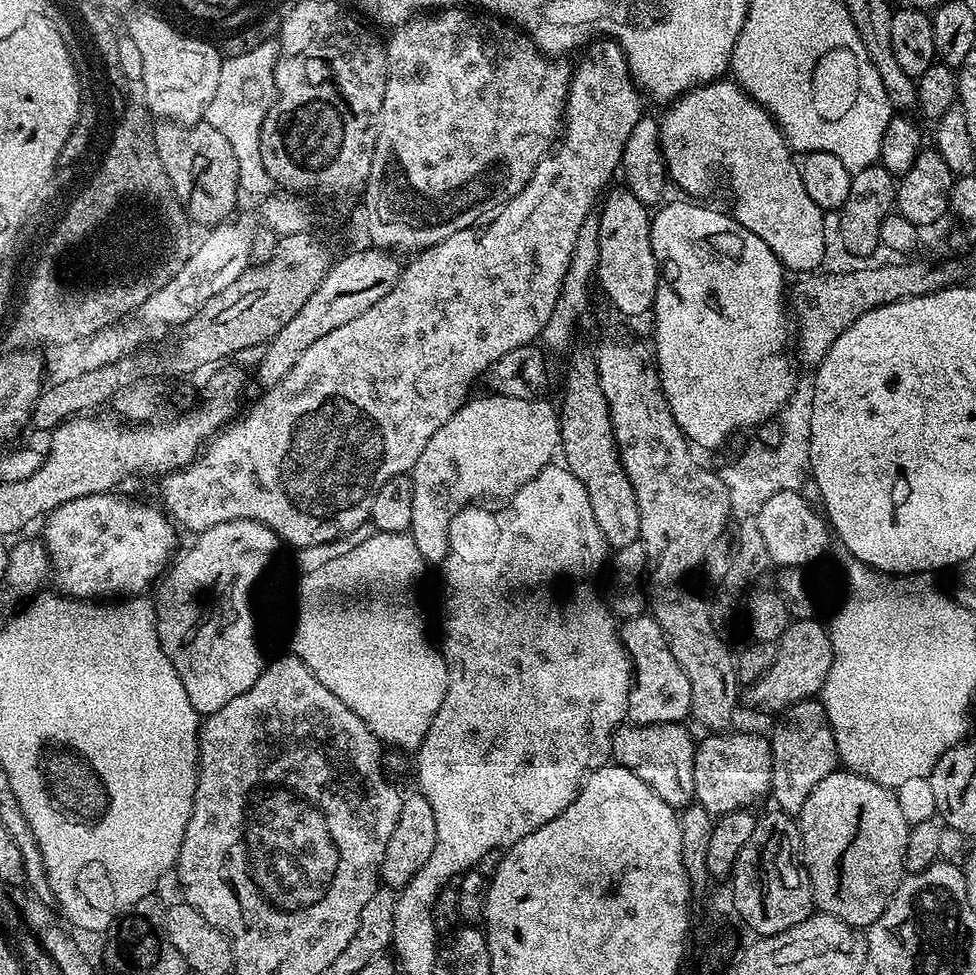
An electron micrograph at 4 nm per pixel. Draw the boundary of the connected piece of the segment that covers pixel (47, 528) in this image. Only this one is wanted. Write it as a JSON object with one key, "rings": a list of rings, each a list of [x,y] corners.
{"rings":[[[115,491],[95,492],[74,498],[47,513],[43,521],[42,543],[48,549],[50,580],[56,583],[57,593],[81,602],[96,602],[101,598],[128,598],[133,594],[143,593],[143,588],[156,575],[159,577],[165,571],[169,563],[168,555],[176,544],[177,529],[173,521],[165,513],[164,517],[152,504],[116,495]]]}

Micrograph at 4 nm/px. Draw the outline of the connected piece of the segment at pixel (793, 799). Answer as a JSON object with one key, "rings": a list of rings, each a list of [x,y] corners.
{"rings":[[[817,699],[800,700],[775,717],[772,746],[772,791],[775,807],[793,818],[799,817],[814,788],[831,772],[837,771],[838,757],[832,727]]]}

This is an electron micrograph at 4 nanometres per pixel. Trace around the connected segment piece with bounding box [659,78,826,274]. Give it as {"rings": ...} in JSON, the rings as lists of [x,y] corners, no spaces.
{"rings":[[[717,78],[707,84],[699,85],[679,97],[672,108],[659,121],[660,146],[667,164],[667,175],[671,183],[696,192],[704,184],[704,172],[711,168],[721,168],[728,175],[728,188],[732,191],[731,215],[737,222],[746,226],[778,257],[785,269],[800,274],[808,274],[824,260],[824,219],[825,213],[806,194],[793,149],[790,147],[784,130],[775,116],[749,95],[732,78]]]}

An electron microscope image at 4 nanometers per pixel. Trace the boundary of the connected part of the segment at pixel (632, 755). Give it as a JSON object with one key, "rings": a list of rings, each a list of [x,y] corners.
{"rings":[[[625,723],[617,728],[612,736],[611,759],[617,765],[630,770],[662,802],[666,802],[672,808],[684,810],[696,800],[694,790],[694,754],[697,741],[692,740],[690,733],[684,729],[683,723],[678,724],[634,724]]]}

